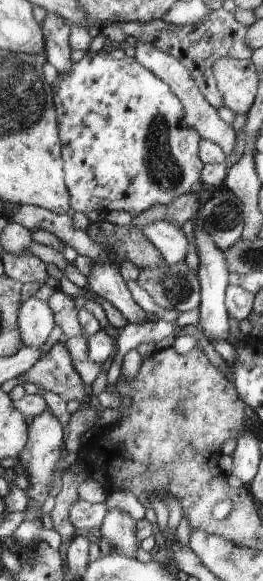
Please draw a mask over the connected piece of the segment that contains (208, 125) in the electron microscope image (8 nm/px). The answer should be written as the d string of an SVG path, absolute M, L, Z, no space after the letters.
M138 41L135 49L134 58L136 58L142 66L156 74L158 78L168 83L171 86L172 92L180 98L186 114L185 123L193 127L200 135L200 138L215 142L225 152L227 161L236 146L236 133L232 126L218 117L216 109L202 96L195 80L191 77L190 71L177 58L158 50L150 43Z

